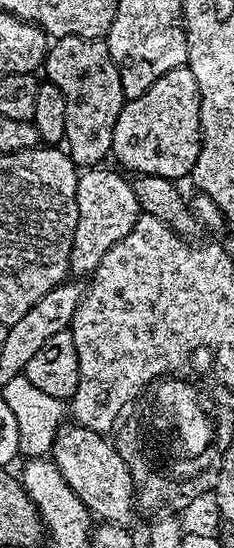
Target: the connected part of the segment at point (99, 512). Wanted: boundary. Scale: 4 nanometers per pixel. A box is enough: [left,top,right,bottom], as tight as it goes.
[50,422,134,527]

